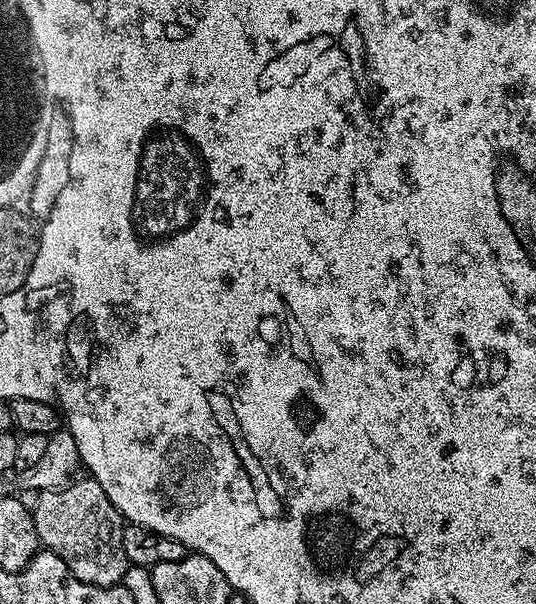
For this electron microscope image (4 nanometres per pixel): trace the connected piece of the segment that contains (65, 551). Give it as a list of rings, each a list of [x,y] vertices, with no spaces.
[[[92,477],[85,478],[79,478],[65,487],[42,489],[37,492],[38,500],[32,503],[32,514],[38,542],[53,555],[59,555],[68,565],[70,572],[80,581],[91,583],[93,587],[111,587],[123,582],[122,574],[125,573],[126,567],[128,568],[128,560],[122,548],[124,520],[111,505],[110,498],[104,493],[102,486]]]

